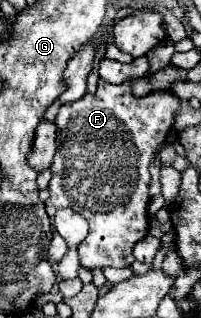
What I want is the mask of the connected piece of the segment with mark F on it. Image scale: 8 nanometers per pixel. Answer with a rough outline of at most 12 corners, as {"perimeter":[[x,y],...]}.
{"perimeter":[[100,78],[58,112],[46,212],[84,268],[148,234],[150,162],[180,98]]}

